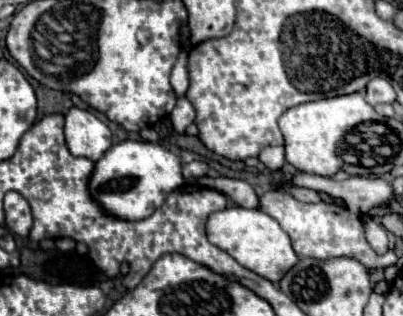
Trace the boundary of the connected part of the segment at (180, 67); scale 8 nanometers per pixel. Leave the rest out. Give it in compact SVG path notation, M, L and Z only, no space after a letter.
M182 51L180 59L176 61L176 65L174 65L174 69L172 69L172 77L170 77L170 83L172 83L172 87L174 87L176 97L184 97L184 95L186 95L186 89L188 89L188 69L186 69L188 57L186 57L186 55L188 55L188 53Z

